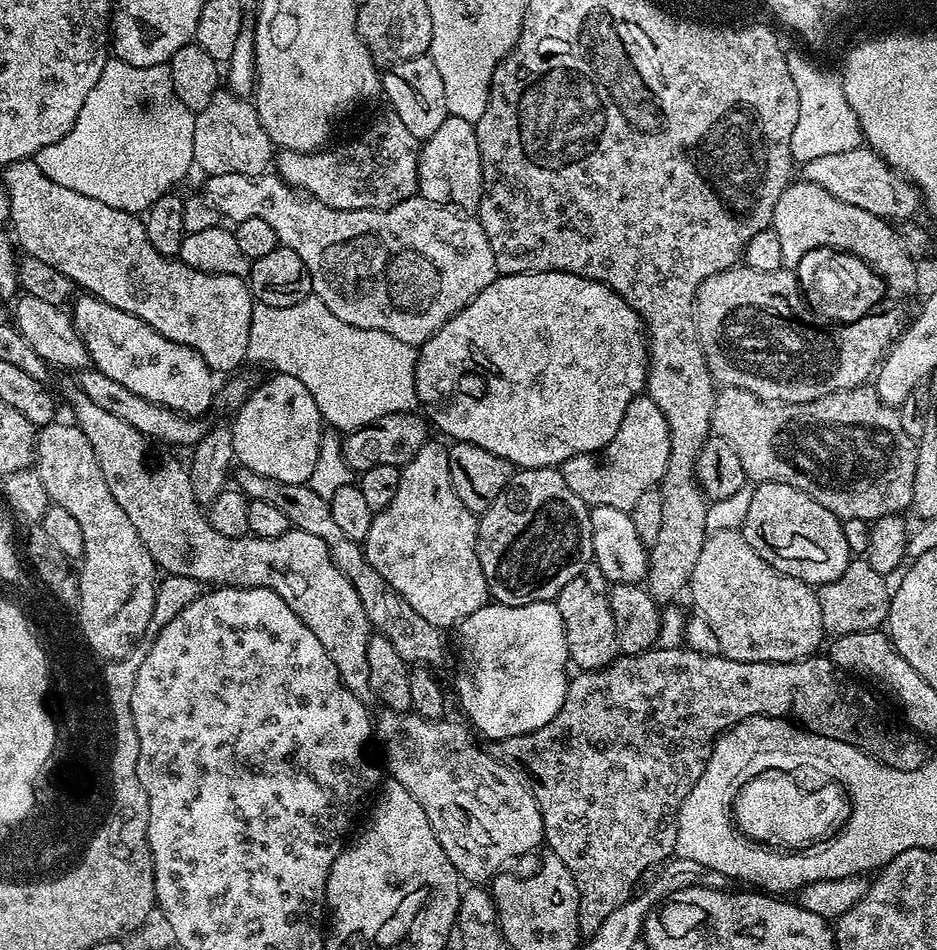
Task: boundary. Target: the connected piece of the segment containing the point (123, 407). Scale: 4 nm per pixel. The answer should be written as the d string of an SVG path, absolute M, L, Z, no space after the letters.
M94 366L79 369L78 376L79 386L86 394L86 398L91 398L97 406L102 406L102 410L122 418L122 422L130 422L130 426L134 426L134 430L147 436L149 441L161 440L164 444L195 446L205 434L206 424L203 424L205 422L203 419L184 416L166 406L150 402L134 394L132 390L126 390L126 386L114 382L114 378L106 378L106 374L102 374Z

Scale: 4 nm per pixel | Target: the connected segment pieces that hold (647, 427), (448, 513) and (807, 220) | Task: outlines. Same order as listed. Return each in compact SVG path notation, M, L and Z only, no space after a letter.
M641 394L630 402L630 406L626 406L618 434L614 434L598 458L592 454L575 456L559 465L559 469L562 478L566 478L566 486L570 486L584 504L614 506L623 512L631 512L638 498L664 479L669 458L670 426L656 403L648 395Z
M427 442L414 454L412 461L400 468L394 499L390 506L373 515L370 534L366 534L362 547L370 566L374 566L374 570L378 570L378 574L382 574L382 578L386 578L386 582L390 582L390 586L394 586L394 590L398 590L398 594L402 594L402 598L426 618L426 622L448 630L490 600L486 574L482 574L482 562L478 562L476 553L477 523L477 513L463 505L451 484L448 448Z
M807 182L796 183L789 183L788 188L782 190L782 198L778 198L778 206L774 206L770 225L771 231L778 234L785 268L795 269L802 256L810 250L830 247L849 252L868 264L884 280L892 296L908 296L919 286L917 261L912 260L900 248L898 234L889 221L870 214L870 210L861 210L859 206L850 206L850 202L842 202L842 198L826 194L822 186Z

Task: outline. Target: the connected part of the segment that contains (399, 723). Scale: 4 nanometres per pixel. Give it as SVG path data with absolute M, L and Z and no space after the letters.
M411 710L381 713L374 720L374 740L384 744L387 775L418 798L418 806L426 810L461 881L483 885L505 871L515 856L524 856L542 844L544 819L527 783L479 748L463 723L455 724L450 718L427 720Z

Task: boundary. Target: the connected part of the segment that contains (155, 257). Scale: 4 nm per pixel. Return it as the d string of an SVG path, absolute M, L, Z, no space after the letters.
M35 159L14 162L3 172L2 186L10 198L10 232L27 255L42 258L46 266L54 266L54 270L66 274L66 278L73 280L77 289L87 295L96 296L110 306L118 306L118 310L126 310L126 314L142 318L142 322L170 338L170 342L190 346L208 363L213 373L232 374L239 369L236 367L240 363L245 363L254 303L245 277L196 272L178 258L165 258L151 245L144 229L145 221L139 215L111 208L106 206L106 202L98 202L98 198L86 198L86 194L78 194L78 190L50 182Z

